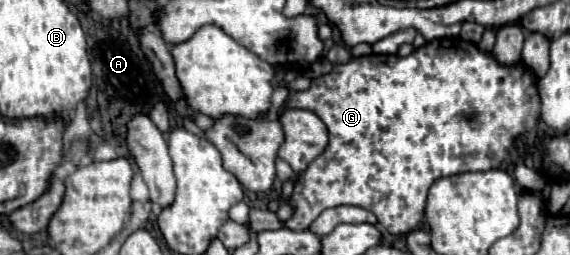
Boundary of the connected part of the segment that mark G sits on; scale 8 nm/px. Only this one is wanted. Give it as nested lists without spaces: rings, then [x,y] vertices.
[[[435,39],[429,41],[427,45],[423,45],[421,49],[415,49],[411,55],[407,57],[399,57],[399,55],[365,55],[365,57],[355,57],[347,63],[337,63],[333,65],[333,71],[327,75],[321,75],[317,79],[311,81],[311,87],[307,91],[297,91],[297,93],[289,93],[287,99],[287,107],[299,107],[299,109],[309,109],[313,111],[323,123],[327,123],[329,129],[329,145],[327,145],[327,153],[323,151],[315,161],[311,161],[307,165],[307,169],[303,173],[297,175],[295,181],[295,191],[289,197],[289,205],[293,205],[293,215],[289,221],[285,221],[287,229],[293,231],[307,231],[311,221],[327,207],[337,207],[337,205],[357,205],[363,209],[369,209],[379,225],[383,225],[389,233],[393,235],[401,235],[401,233],[409,233],[415,229],[415,225],[423,219],[423,209],[425,209],[425,201],[427,201],[427,191],[431,187],[433,181],[437,181],[439,177],[449,177],[449,175],[457,175],[457,173],[467,173],[467,171],[489,171],[501,165],[501,161],[507,157],[507,151],[511,147],[511,139],[523,131],[529,131],[531,127],[535,127],[537,119],[539,119],[539,93],[537,93],[537,77],[533,75],[533,71],[529,71],[523,63],[517,63],[513,67],[503,67],[499,65],[489,53],[483,53],[477,49],[477,45],[467,43],[463,39]]]

